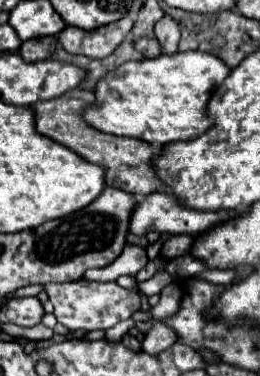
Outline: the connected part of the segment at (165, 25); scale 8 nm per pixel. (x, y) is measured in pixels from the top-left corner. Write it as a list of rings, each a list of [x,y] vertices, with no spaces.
[[[163,16],[157,24],[155,24],[155,38],[161,44],[161,52],[163,54],[177,54],[177,44],[179,44],[179,26],[175,20],[171,20],[169,16]]]

